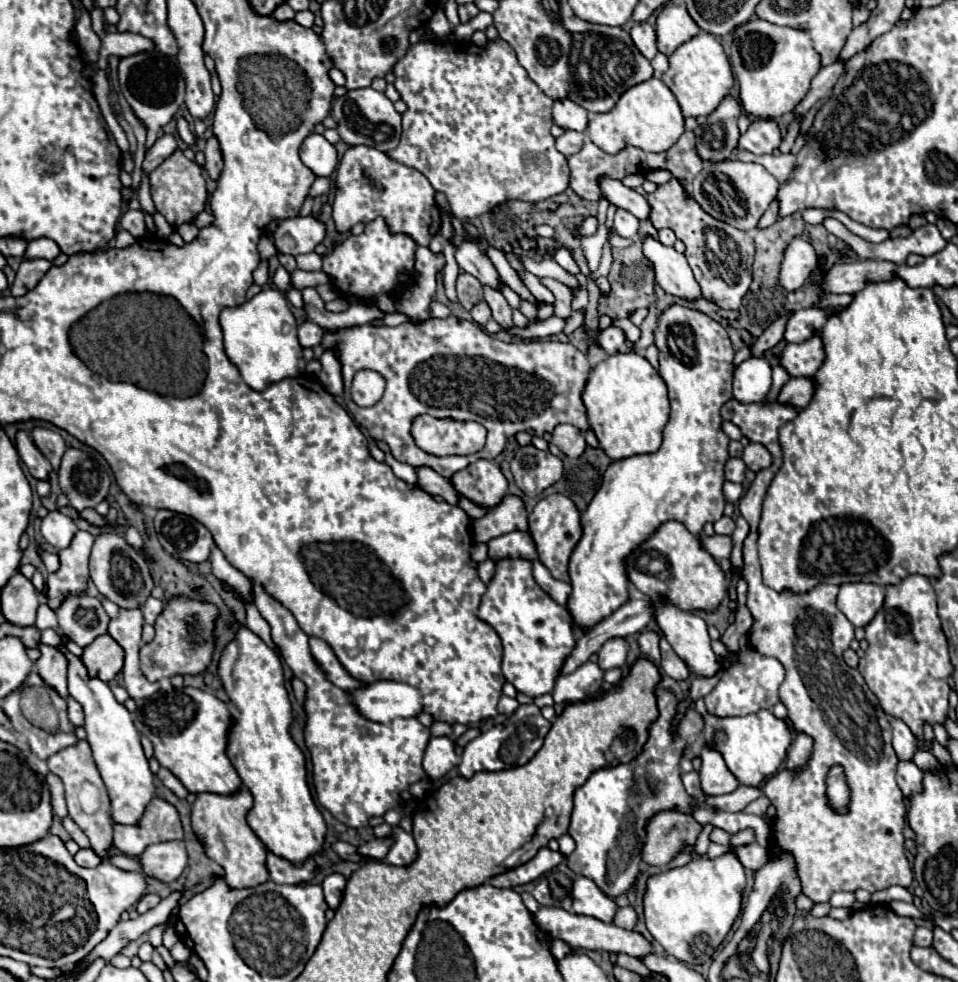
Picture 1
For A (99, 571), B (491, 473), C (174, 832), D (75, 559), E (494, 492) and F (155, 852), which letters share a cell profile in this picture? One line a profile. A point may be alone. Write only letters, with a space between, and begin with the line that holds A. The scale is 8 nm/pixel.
A
B E
C
D
F

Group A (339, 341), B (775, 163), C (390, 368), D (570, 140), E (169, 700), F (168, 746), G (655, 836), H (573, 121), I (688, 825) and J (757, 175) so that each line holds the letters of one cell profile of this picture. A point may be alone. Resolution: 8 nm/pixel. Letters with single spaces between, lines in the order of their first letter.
A C
B
D
E F
G I
H
J

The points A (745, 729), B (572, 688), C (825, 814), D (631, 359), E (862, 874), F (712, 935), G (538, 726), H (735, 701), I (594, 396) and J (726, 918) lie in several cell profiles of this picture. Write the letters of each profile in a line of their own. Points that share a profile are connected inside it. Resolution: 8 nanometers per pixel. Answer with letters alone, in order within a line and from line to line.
A
B
C E
D I
F J
G
H

